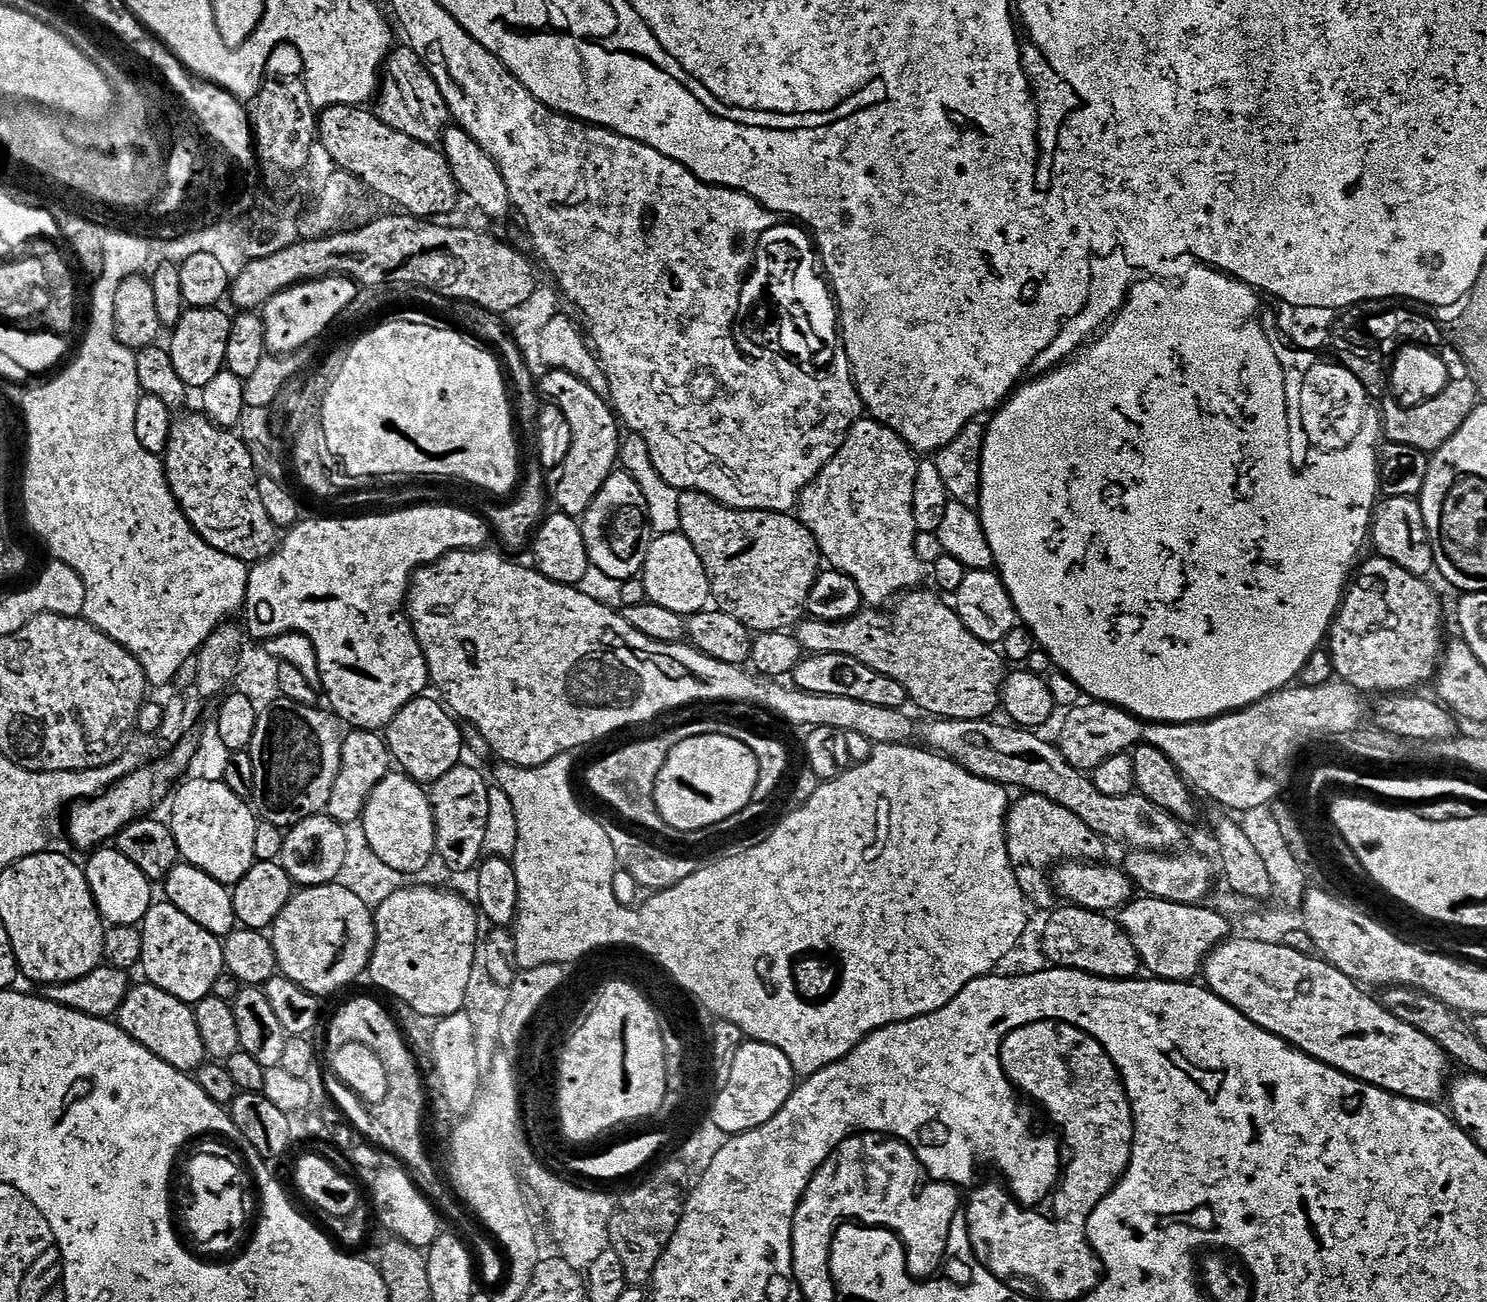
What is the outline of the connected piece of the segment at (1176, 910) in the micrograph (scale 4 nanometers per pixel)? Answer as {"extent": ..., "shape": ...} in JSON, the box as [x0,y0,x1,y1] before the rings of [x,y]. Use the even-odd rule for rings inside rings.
{"extent":[1118,898,1228,982],"shape":[[[1151,898],[1133,899],[1127,906],[1119,909],[1118,928],[1126,937],[1131,951],[1140,955],[1140,960],[1156,975],[1160,982],[1188,982],[1192,975],[1201,971],[1202,965],[1208,958],[1209,952],[1225,939],[1228,924],[1219,911],[1210,912],[1206,906],[1177,906]]]}

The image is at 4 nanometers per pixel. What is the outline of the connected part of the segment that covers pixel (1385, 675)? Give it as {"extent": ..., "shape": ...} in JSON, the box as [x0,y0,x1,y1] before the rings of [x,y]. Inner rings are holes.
{"extent":[1326,558,1442,694],"shape":[[[1371,558],[1351,577],[1350,583],[1347,585],[1346,591],[1343,593],[1340,601],[1339,609],[1328,629],[1326,637],[1326,649],[1332,655],[1332,668],[1337,672],[1339,679],[1343,681],[1349,689],[1355,690],[1357,693],[1364,692],[1392,692],[1391,694],[1408,694],[1419,684],[1424,684],[1433,679],[1434,673],[1438,668],[1438,661],[1442,656],[1442,644],[1440,648],[1440,600],[1424,585],[1425,581],[1419,576],[1410,574],[1406,570],[1402,570],[1397,564],[1391,564],[1389,560],[1379,558]]]}

